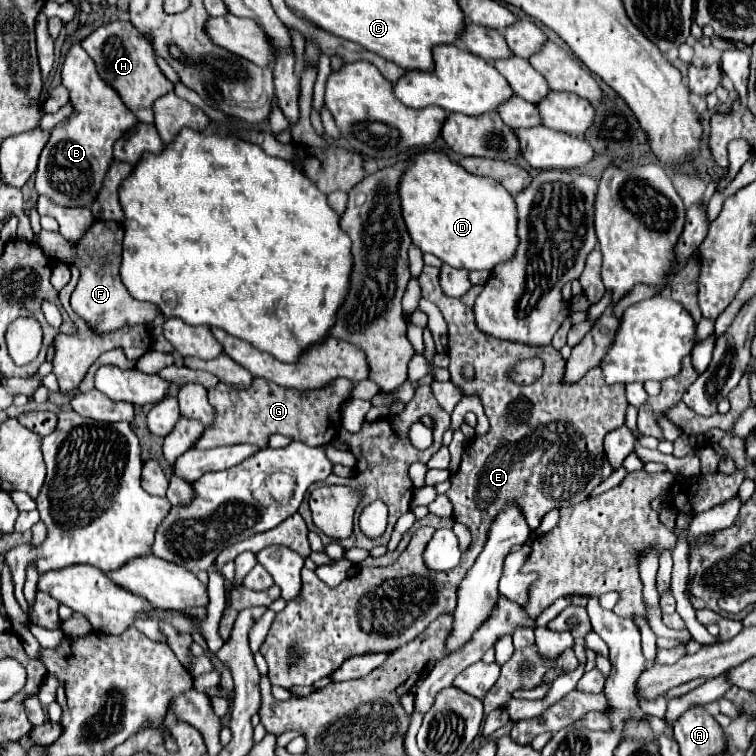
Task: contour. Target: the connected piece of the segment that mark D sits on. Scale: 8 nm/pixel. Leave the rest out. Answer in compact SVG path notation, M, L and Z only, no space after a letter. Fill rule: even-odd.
M424 152L414 156L412 166L406 168L400 182L402 216L410 232L412 244L422 252L438 256L444 264L464 270L488 270L492 272L496 264L508 262L516 254L518 246L518 212L514 198L492 178L480 178L468 174L456 162L442 152Z

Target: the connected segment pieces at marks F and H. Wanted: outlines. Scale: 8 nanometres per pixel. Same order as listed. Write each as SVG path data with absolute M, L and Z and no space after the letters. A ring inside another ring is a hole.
M98 220L78 244L66 242L60 236L60 232L42 230L38 234L40 248L52 252L62 262L76 262L76 266L80 268L82 276L76 290L72 292L70 304L72 304L72 310L92 328L94 334L110 334L128 324L150 324L160 314L160 310L154 304L134 300L128 294L128 290L122 286L122 280L120 280L122 238L124 238L122 224L104 222L104 220L102 222ZM100 228L102 228L102 248L100 248Z
M114 20L102 28L98 28L96 32L92 32L84 42L82 48L86 50L86 54L94 60L98 74L104 78L104 82L108 82L108 86L112 86L122 102L126 104L126 108L144 124L152 124L154 122L154 112L152 112L152 104L174 90L174 84L162 74L162 70L156 64L156 56L152 46L144 40L144 36L130 24L130 22L122 22L122 20Z

